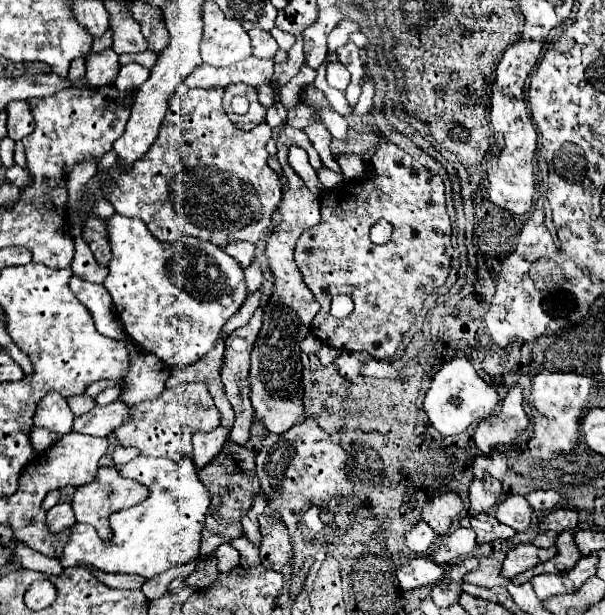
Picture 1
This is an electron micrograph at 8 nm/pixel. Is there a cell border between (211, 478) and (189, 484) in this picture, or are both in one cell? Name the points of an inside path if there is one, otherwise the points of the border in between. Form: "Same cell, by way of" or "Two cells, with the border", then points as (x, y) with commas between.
Two cells, with the border (198, 471), (198, 476), (202, 484), (208, 489), (210, 495), (210, 507), (206, 512), (205, 524), (201, 533), (201, 555), (199, 555), (199, 559)

